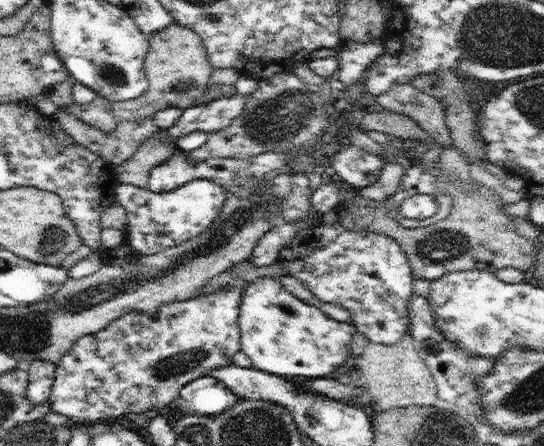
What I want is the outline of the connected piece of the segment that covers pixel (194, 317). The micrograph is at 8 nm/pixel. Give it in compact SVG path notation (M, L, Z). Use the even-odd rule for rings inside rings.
M236 281L210 295L166 304L156 314L132 311L116 318L99 332L80 337L55 364L55 378L49 395L52 415L65 417L76 426L98 425L116 421L129 413L146 413L172 405L180 389L189 381L215 367L232 364L234 355L241 351L238 317L244 285L244 282Z

